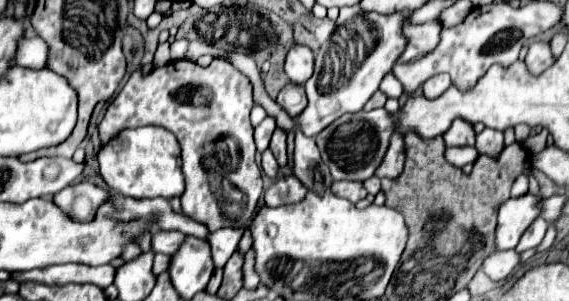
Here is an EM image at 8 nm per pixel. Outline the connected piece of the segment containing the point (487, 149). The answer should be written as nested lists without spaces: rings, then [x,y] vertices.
[[[485,128],[481,134],[477,134],[475,148],[479,150],[479,154],[487,154],[487,156],[495,158],[503,150],[503,132]]]

